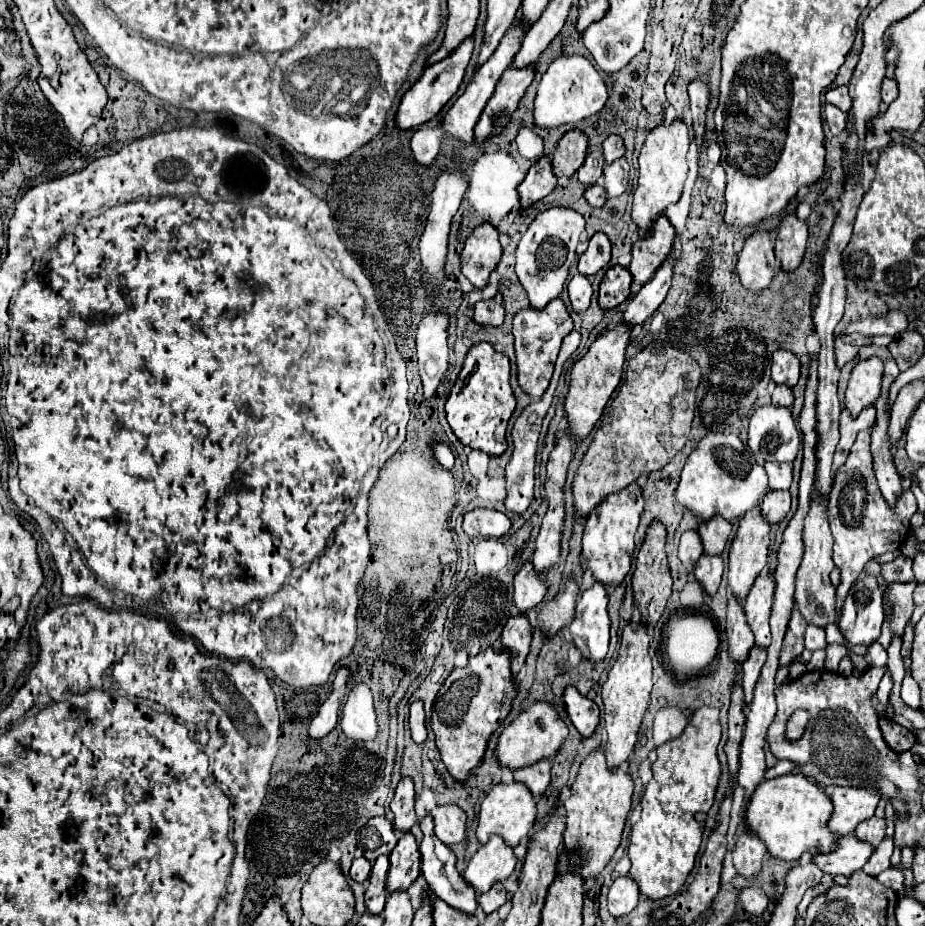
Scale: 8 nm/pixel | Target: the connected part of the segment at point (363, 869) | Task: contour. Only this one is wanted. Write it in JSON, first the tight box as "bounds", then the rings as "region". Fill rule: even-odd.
{"bounds":[350,857,370,883],"region":[[[360,857],[360,859],[354,859],[352,867],[350,867],[350,877],[356,881],[356,883],[364,883],[368,879],[368,873],[370,873],[370,863]]]}

